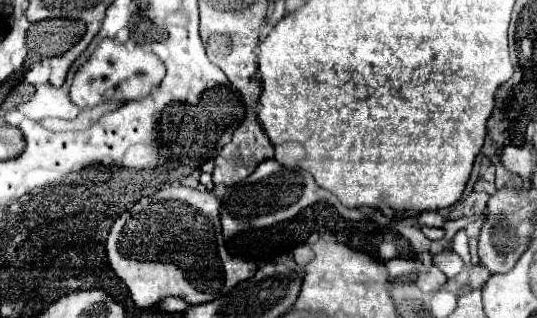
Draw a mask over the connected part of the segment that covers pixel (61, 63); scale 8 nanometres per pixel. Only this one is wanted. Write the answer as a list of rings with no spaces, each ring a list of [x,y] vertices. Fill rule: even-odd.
[[[78,48],[78,54],[74,54],[74,52],[64,52],[62,56],[54,56],[54,58],[50,60],[50,68],[52,68],[50,84],[54,84],[54,86],[62,86],[64,80],[66,80],[66,74],[68,74],[70,64],[72,64],[84,50],[86,50],[86,48]]]

